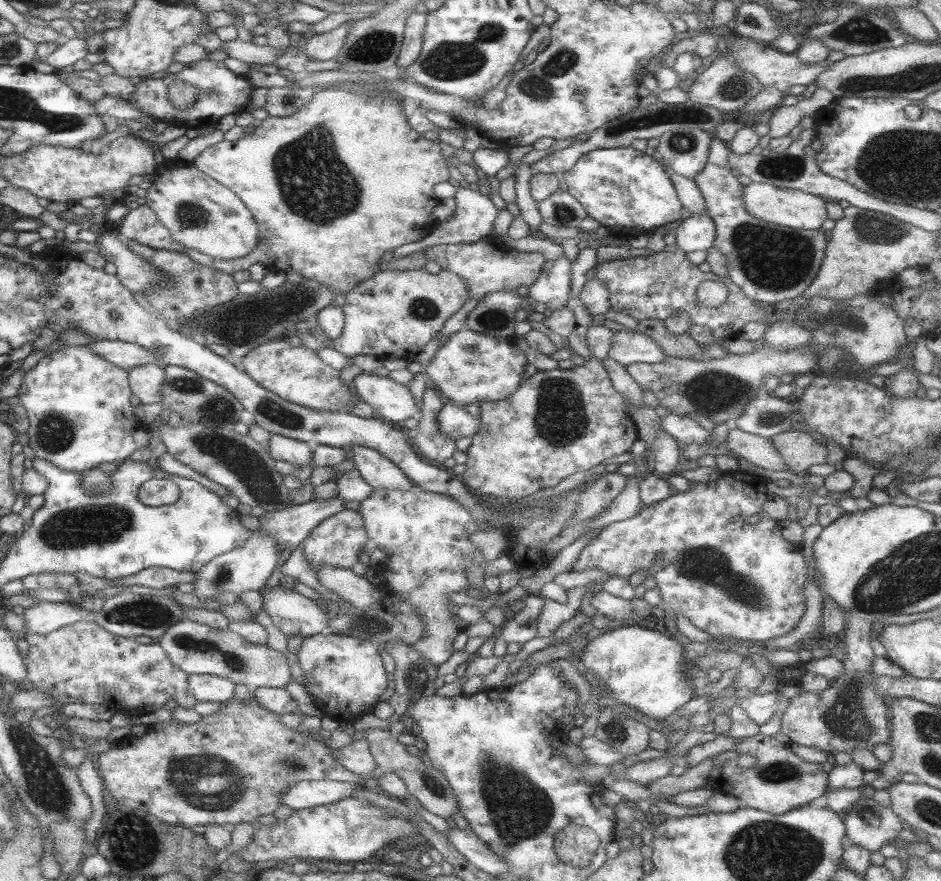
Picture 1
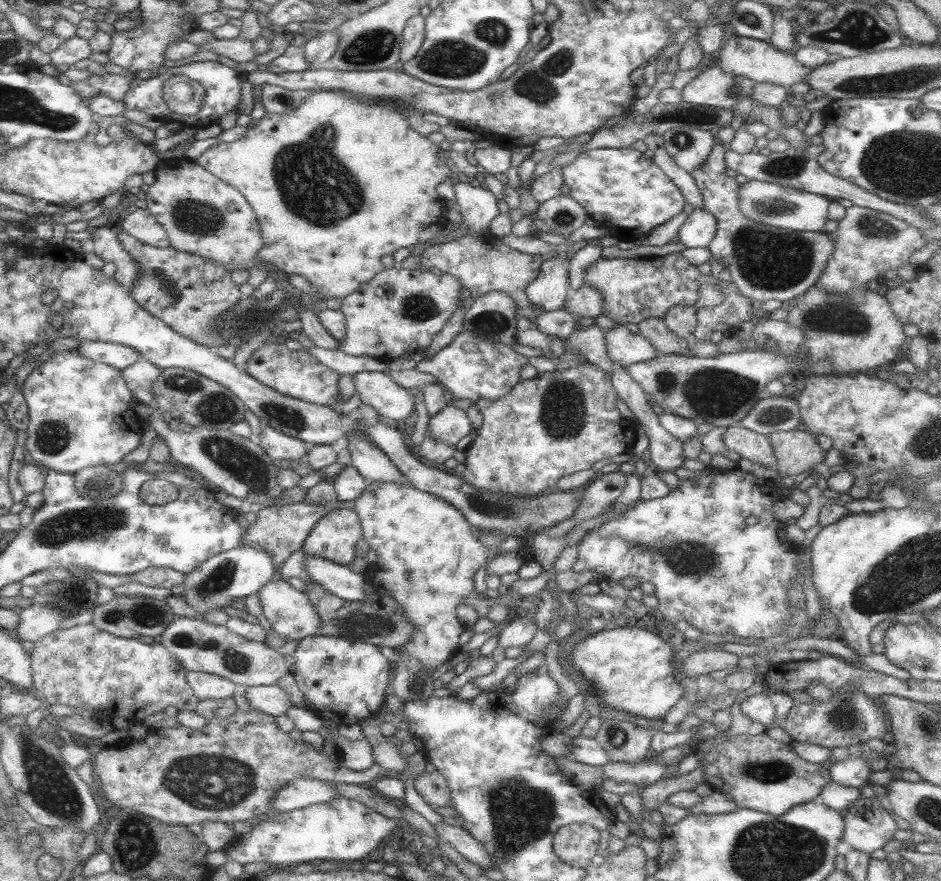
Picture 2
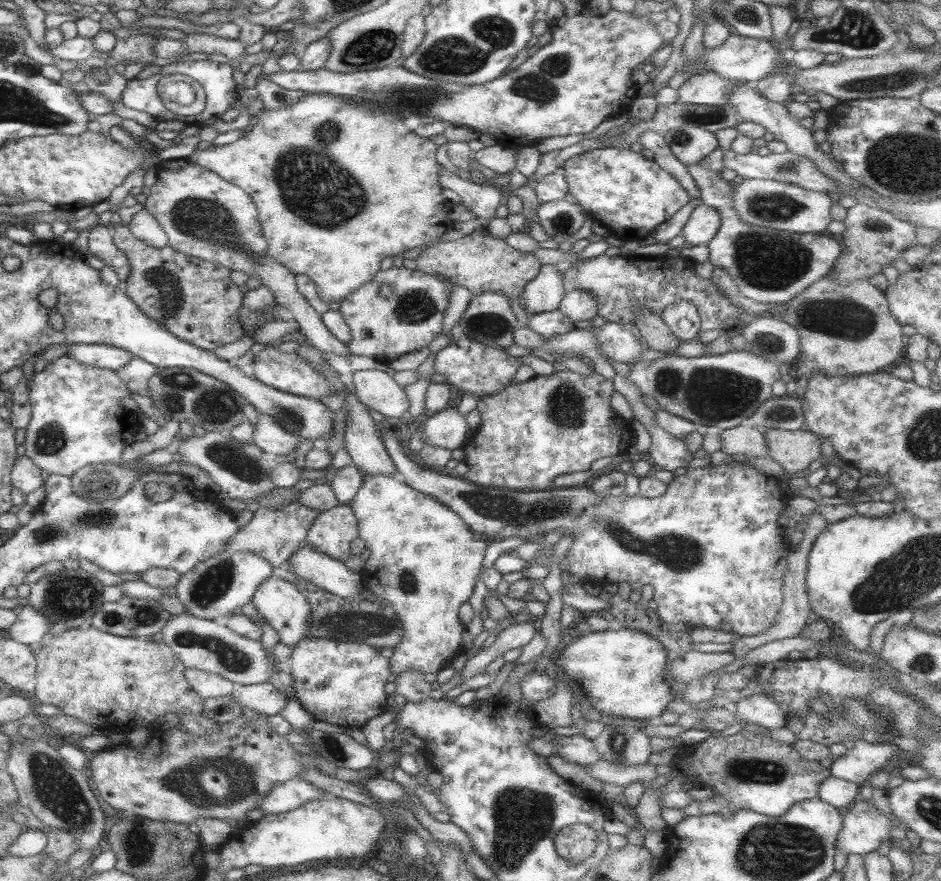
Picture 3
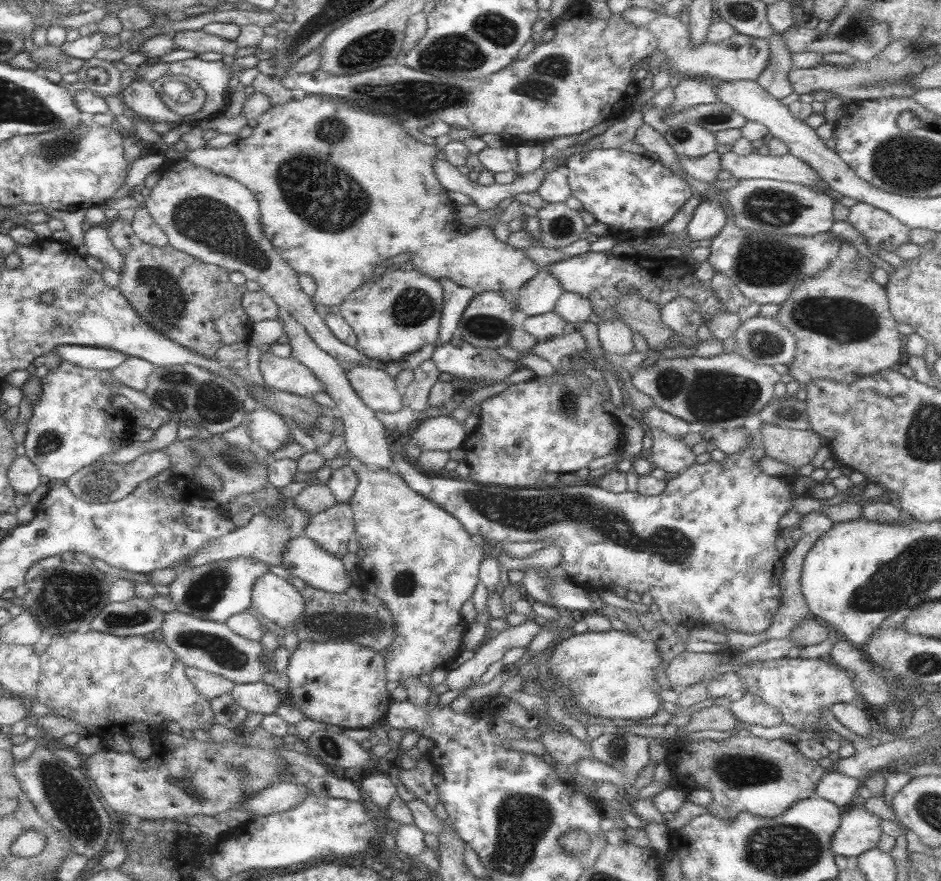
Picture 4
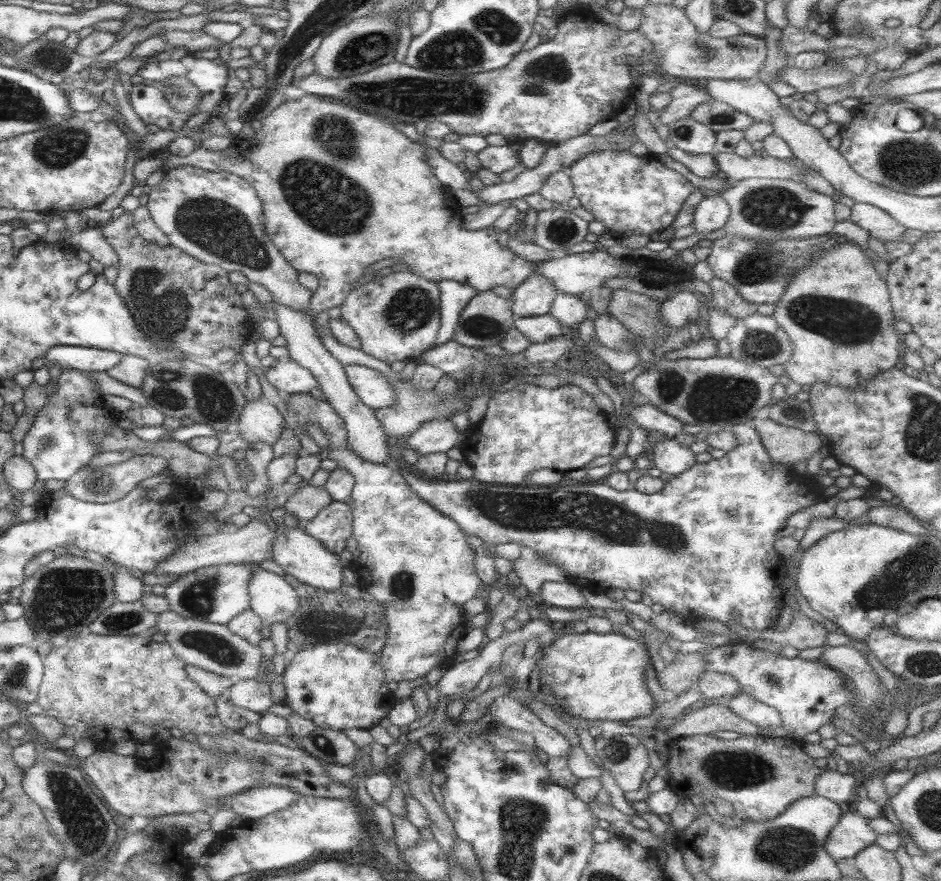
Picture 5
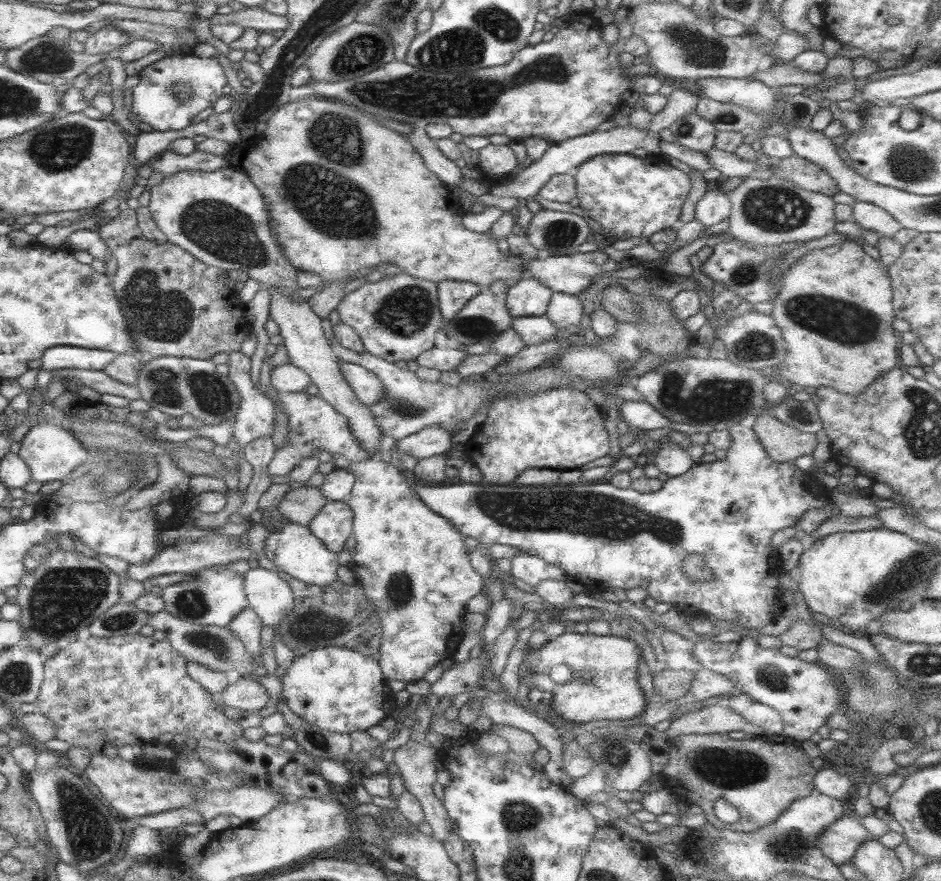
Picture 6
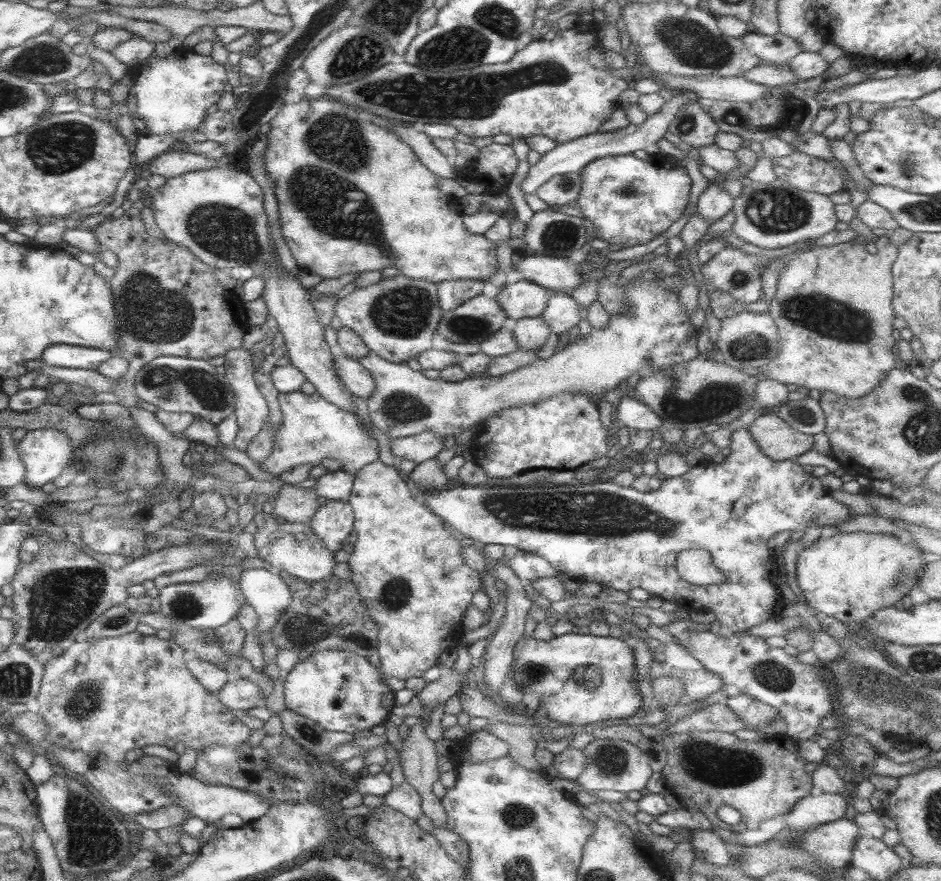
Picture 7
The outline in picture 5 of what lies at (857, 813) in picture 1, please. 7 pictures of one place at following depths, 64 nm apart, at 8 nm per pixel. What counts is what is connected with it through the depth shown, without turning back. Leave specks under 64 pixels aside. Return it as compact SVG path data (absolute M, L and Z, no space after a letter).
M857 812L843 814L829 830L823 848L837 862L855 858L857 852L875 844L875 832L869 828L869 818L861 818Z

